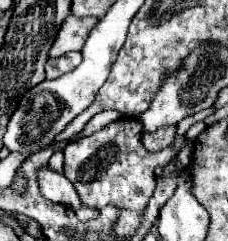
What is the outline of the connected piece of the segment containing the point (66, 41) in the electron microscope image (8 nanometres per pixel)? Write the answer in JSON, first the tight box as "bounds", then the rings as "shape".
{"bounds":[49,16,97,58],"shape":[[[67,16],[65,22],[61,24],[59,32],[57,32],[57,40],[53,42],[49,56],[51,58],[59,58],[65,52],[71,50],[81,50],[85,46],[85,40],[89,36],[89,32],[93,30],[93,26],[97,24],[95,18],[77,18],[77,16]]]}

